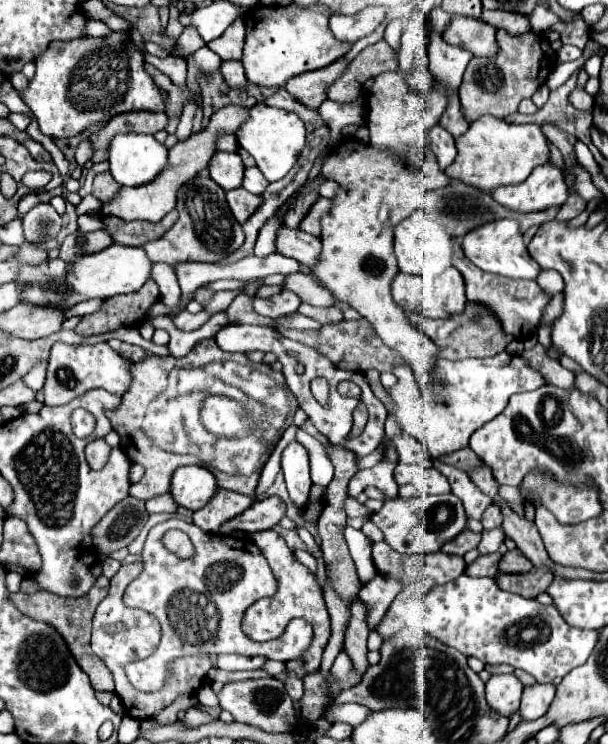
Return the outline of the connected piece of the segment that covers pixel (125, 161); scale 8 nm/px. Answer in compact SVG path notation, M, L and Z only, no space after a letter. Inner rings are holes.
M115 135L109 143L109 173L119 185L139 187L155 179L165 165L159 165L159 141L153 135Z

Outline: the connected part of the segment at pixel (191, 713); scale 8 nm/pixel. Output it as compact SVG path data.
M195 707L187 709L187 711L185 711L185 717L181 719L181 723L183 723L185 727L199 727L199 725L211 723L211 721L213 721L213 719L211 719L205 711L199 711L199 709L195 709Z

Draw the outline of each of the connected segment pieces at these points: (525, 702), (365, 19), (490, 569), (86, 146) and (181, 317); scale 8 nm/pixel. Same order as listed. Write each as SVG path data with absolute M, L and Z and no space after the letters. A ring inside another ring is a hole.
M547 683L547 685L529 685L523 689L523 695L521 695L521 705L519 705L519 713L525 721L529 719L537 719L541 717L551 701L555 697L555 685L553 683Z
M365 7L357 15L343 17L343 15L333 15L329 21L329 29L339 41L345 43L355 43L357 39L373 33L377 25L385 19L387 7Z
M491 553L491 555L479 555L471 565L467 565L467 575L473 577L493 577L497 573L501 553Z
M87 139L81 141L79 147L77 147L77 153L75 153L75 159L77 159L77 163L79 163L81 169L83 169L83 165L91 159L91 155L93 155L93 147L91 147L91 143L89 143Z
M181 311L181 313L177 313L177 315L173 317L173 325L175 325L177 329L181 329L181 331L195 331L195 329L199 329L207 319L209 319L209 315L207 315L205 311L197 313L197 315L191 315L189 311Z

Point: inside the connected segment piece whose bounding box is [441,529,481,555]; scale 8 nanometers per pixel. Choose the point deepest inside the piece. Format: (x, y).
(461, 544)

